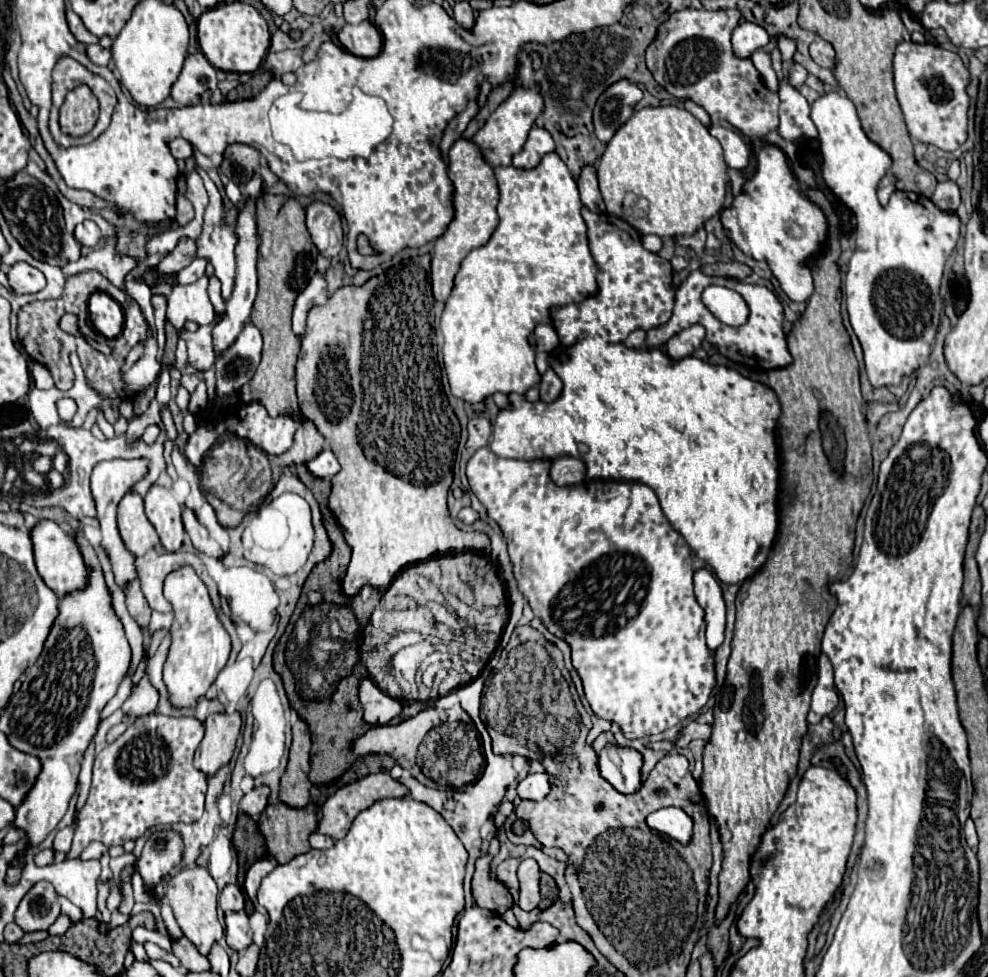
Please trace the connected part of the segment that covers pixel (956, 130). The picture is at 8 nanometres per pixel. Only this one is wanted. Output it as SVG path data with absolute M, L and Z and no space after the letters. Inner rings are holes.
M909 41L909 43L901 43L897 47L893 71L895 71L897 99L903 109L909 135L915 141L935 145L943 151L955 151L967 139L969 97L965 93L965 87L969 81L969 71L963 65L961 57L957 53L945 51L931 43L917 45L917 43ZM935 83L943 85L951 93L949 101L933 101Z

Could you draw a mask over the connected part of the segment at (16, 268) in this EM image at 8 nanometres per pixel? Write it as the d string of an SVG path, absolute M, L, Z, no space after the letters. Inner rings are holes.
M15 263L7 275L15 293L39 293L45 287L43 273L29 263Z

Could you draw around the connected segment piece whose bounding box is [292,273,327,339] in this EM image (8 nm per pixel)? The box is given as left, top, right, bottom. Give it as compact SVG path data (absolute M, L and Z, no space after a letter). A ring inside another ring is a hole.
M315 273L309 281L309 285L299 293L295 299L295 307L292 312L292 330L297 339L303 339L305 335L305 319L313 305L323 305L327 301L327 279L321 273Z

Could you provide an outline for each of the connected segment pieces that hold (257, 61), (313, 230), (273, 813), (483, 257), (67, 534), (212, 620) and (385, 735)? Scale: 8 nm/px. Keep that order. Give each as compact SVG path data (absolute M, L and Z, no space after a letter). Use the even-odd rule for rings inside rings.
M227 1L209 11L205 11L197 19L197 37L203 55L221 71L235 71L235 73L253 73L261 67L269 45L271 33L267 21L261 13L243 1Z
M323 201L307 205L307 227L319 253L333 259L343 247L343 225L339 213Z
M275 803L265 809L265 817L275 823L273 827L265 827L269 855L279 863L287 863L299 853L305 853L309 847L309 835L317 829L317 805L309 805L305 809L293 809L285 803Z
M553 151L553 153L547 153L541 163L533 169L517 169L517 167L495 167L495 177L499 181L499 205L497 205L497 213L499 213L499 225L497 229L493 231L491 239L487 241L487 245L483 247L477 247L473 249L461 263L461 269L455 277L455 287L453 287L453 293L451 297L447 299L445 303L445 311L443 311L443 317L441 317L441 333L445 337L445 343L443 343L443 361L445 361L445 371L447 371L447 377L449 377L449 385L451 385L451 391L455 397L463 399L463 401L469 401L473 405L475 411L483 411L483 399L487 395L493 395L495 391L501 391L501 393L525 393L529 387L533 385L539 385L541 377L537 375L537 369L535 369L535 351L533 347L525 341L533 327L537 323L549 323L549 305L567 305L567 303L577 303L581 301L587 293L595 293L597 291L597 283L595 283L595 261L589 253L589 247L587 247L587 225L581 217L581 201L579 201L579 191L577 191L577 183L573 179L573 175L569 173L567 165L561 161L561 157Z
M41 519L37 525L29 531L31 543L33 543L33 555L35 565L41 575L41 579L47 583L49 589L53 589L57 595L63 595L71 589L81 589L87 581L87 569L83 565L83 557L79 553L79 547L73 541L73 533L57 525L55 521Z
M183 565L165 577L163 595L173 607L175 621L183 623L179 629L171 631L171 647L163 665L163 681L175 707L193 707L197 697L205 695L217 673L225 667L231 653L231 637L217 617L205 583L197 577L191 565Z
M447 695L447 697L441 697L441 699L451 701L451 705L447 707L447 705L435 703L435 705L427 707L427 709L419 711L415 717L411 717L411 719L407 719L407 721L401 721L399 725L375 725L375 727L371 727L365 735L361 735L361 737L355 741L355 745L353 745L353 753L355 753L355 755L387 753L387 755L391 755L401 767L405 767L407 771L411 771L413 775L417 775L417 779L421 779L425 785L429 785L429 781L421 775L419 767L415 765L417 747L421 745L423 737L429 733L429 729L433 729L433 727L437 727L437 725L441 725L441 723L445 723L445 721L467 721L467 723L471 721L469 715L467 715L467 713L461 709L461 705L455 701L453 695Z

